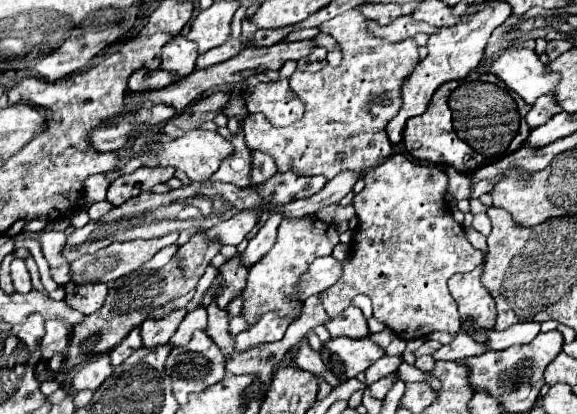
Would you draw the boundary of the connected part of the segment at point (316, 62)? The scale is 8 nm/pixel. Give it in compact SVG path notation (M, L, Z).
M315 48L307 58L297 62L297 68L299 70L309 70L309 72L319 72L325 66L325 62L327 62L325 56L327 56L325 48Z

